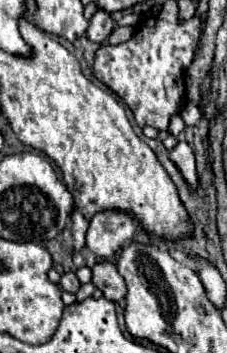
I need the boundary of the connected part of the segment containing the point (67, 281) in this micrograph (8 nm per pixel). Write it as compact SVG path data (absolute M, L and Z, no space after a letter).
M66 272L66 274L60 278L60 288L62 288L62 290L68 290L68 292L72 292L72 294L76 294L78 288L80 288L80 282L78 282L76 274L74 274L74 272Z

